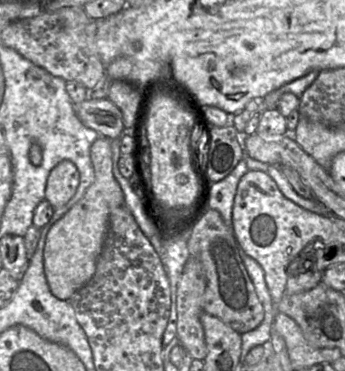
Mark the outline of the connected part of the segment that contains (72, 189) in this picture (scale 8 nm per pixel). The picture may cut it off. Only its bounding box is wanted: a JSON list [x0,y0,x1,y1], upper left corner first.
[45,160,80,209]

